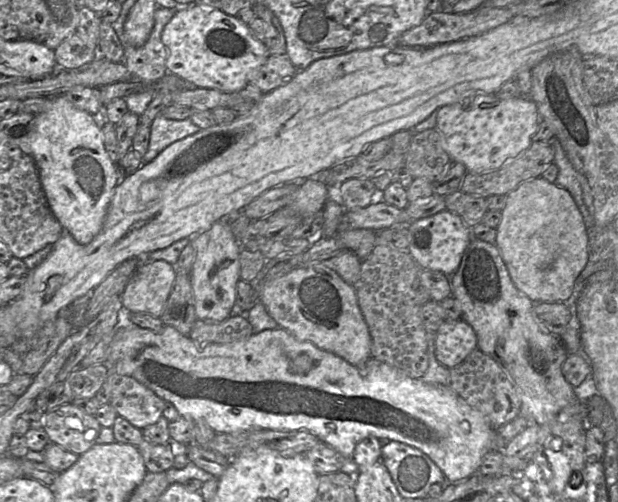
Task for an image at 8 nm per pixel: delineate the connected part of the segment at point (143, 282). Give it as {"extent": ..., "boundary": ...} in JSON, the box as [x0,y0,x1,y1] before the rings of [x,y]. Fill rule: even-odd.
{"extent":[121,260,176,318],"boundary":[[[164,260],[141,262],[128,282],[121,301],[130,312],[160,318],[176,279],[176,267]]]}

